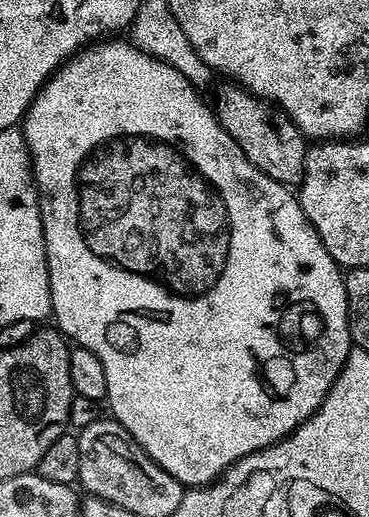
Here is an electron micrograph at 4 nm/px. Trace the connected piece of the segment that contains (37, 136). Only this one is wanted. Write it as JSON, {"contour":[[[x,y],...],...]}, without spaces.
{"contour":[[[109,37],[104,41],[90,43],[89,46],[81,48],[76,55],[66,59],[54,71],[53,76],[39,89],[39,93],[31,101],[23,120],[25,143],[29,146],[29,157],[33,165],[33,181],[37,184],[37,194],[41,200],[41,220],[43,221],[43,237],[47,245],[47,269],[49,270],[49,288],[51,289],[51,305],[53,306],[51,315],[54,320],[57,318],[56,330],[60,331],[66,340],[72,341],[76,346],[91,349],[91,353],[95,353],[95,357],[99,357],[99,361],[103,361],[103,370],[107,376],[105,399],[107,404],[109,403],[110,409],[113,410],[110,411],[112,418],[121,423],[123,429],[127,429],[127,433],[131,433],[133,440],[149,454],[151,461],[155,461],[164,471],[171,473],[171,477],[175,477],[175,481],[179,481],[181,486],[186,489],[208,487],[216,483],[232,463],[238,463],[243,457],[261,451],[265,447],[271,446],[272,443],[280,443],[303,421],[310,419],[327,397],[331,385],[335,385],[351,350],[347,293],[345,292],[342,268],[337,266],[331,253],[327,253],[323,241],[319,241],[319,233],[315,233],[311,221],[307,221],[307,213],[303,213],[296,194],[290,188],[284,187],[279,181],[267,177],[267,173],[255,169],[255,165],[247,159],[243,149],[239,149],[239,145],[233,140],[231,133],[227,133],[227,129],[223,129],[223,125],[217,120],[214,108],[210,104],[208,107],[201,100],[201,95],[202,92],[193,87],[191,81],[187,81],[187,77],[183,77],[183,73],[179,73],[179,69],[143,53],[131,41],[125,40],[124,43],[121,37]]]}

